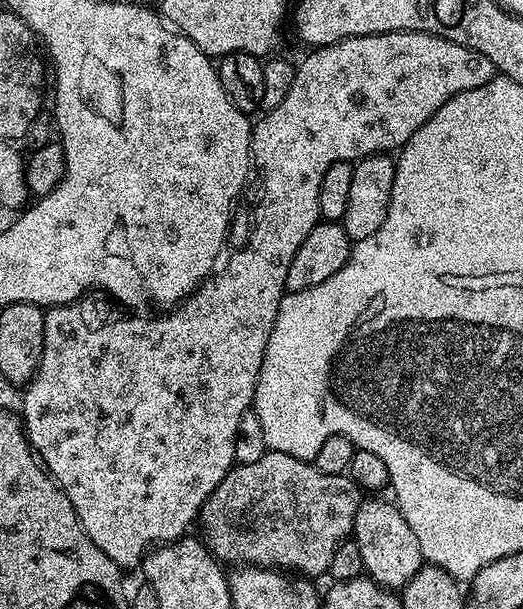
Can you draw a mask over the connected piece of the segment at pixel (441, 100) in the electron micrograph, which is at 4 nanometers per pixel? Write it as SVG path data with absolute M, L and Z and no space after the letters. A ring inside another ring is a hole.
M378 33L364 37L350 37L332 45L312 48L308 53L311 54L303 62L295 65L295 78L293 87L289 87L289 95L285 95L285 99L281 99L277 107L266 110L258 118L260 121L254 122L251 131L254 181L242 202L243 209L242 205L236 208L231 219L229 241L232 246L235 244L235 254L228 259L227 266L225 261L222 268L208 277L186 301L162 315L151 315L155 317L132 315L120 308L118 304L99 295L87 295L80 300L70 301L67 305L52 305L44 312L43 354L35 376L22 390L22 393L24 392L23 409L21 408L23 429L27 433L28 443L35 450L40 462L55 478L55 482L67 496L69 503L73 503L89 539L93 539L93 543L101 547L101 551L105 551L105 555L109 555L109 559L113 559L113 563L117 563L124 571L130 571L134 565L135 568L142 566L144 557L152 549L178 541L184 536L190 530L187 528L191 524L193 526L196 524L199 510L203 508L209 495L213 495L221 479L225 479L227 472L236 464L237 427L241 424L241 415L248 413L255 400L255 388L259 382L261 363L265 359L265 347L269 343L269 335L277 319L279 304L287 288L285 275L289 275L289 263L293 263L293 255L297 255L297 247L305 243L305 235L309 235L309 231L313 231L313 227L321 220L317 195L321 195L321 179L325 179L325 171L329 171L329 167L338 161L358 163L365 157L373 156L374 153L390 154L392 151L402 149L404 143L413 135L413 131L420 129L446 101L453 99L453 95L461 91L473 91L473 87L481 87L497 75L493 63L489 63L485 55L439 37L436 33Z

